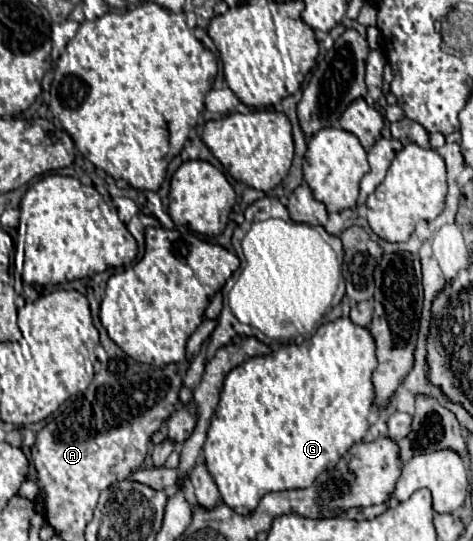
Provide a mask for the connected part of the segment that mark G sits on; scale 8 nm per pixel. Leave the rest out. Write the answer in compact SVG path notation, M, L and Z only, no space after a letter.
M340 317L336 321L326 321L318 327L318 331L306 339L304 343L286 343L282 345L276 353L272 351L270 355L264 357L252 357L246 363L238 365L236 369L232 369L224 381L222 393L220 393L220 403L212 415L212 423L208 429L208 439L204 443L204 461L208 471L212 473L218 491L222 495L222 501L234 509L240 515L248 515L256 509L258 501L262 499L262 495L270 493L270 491L284 491L284 489L304 489L310 487L314 483L314 479L328 467L332 467L354 443L358 443L366 431L368 431L368 415L370 415L370 407L374 403L374 385L370 381L374 369L376 369L376 343L374 343L374 335L370 335L370 331L366 327L360 327L356 323L352 323L350 317Z

